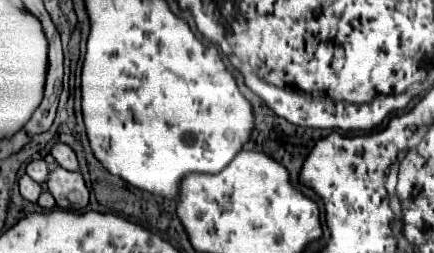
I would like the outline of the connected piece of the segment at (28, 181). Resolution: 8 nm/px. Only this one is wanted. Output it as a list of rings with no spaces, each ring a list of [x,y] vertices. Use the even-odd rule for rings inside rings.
[[[23,175],[23,177],[19,179],[19,191],[21,191],[23,199],[35,203],[37,197],[39,197],[39,193],[41,193],[41,187],[39,187],[29,175]]]

